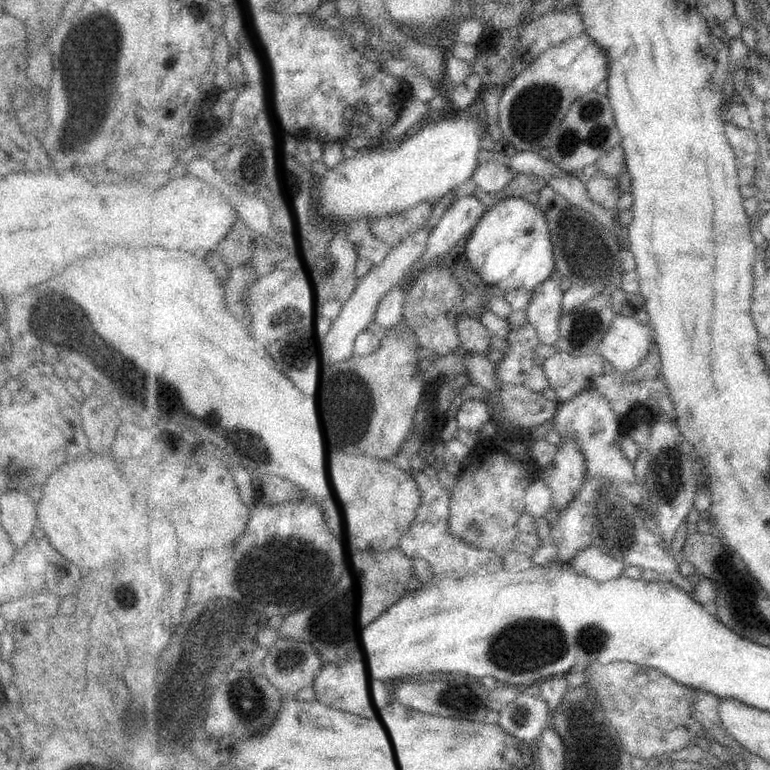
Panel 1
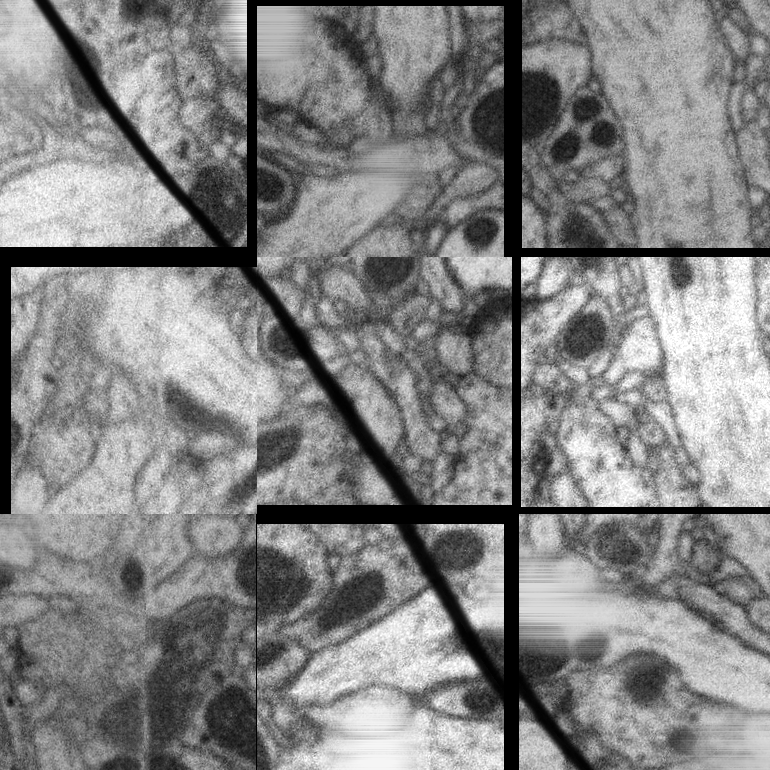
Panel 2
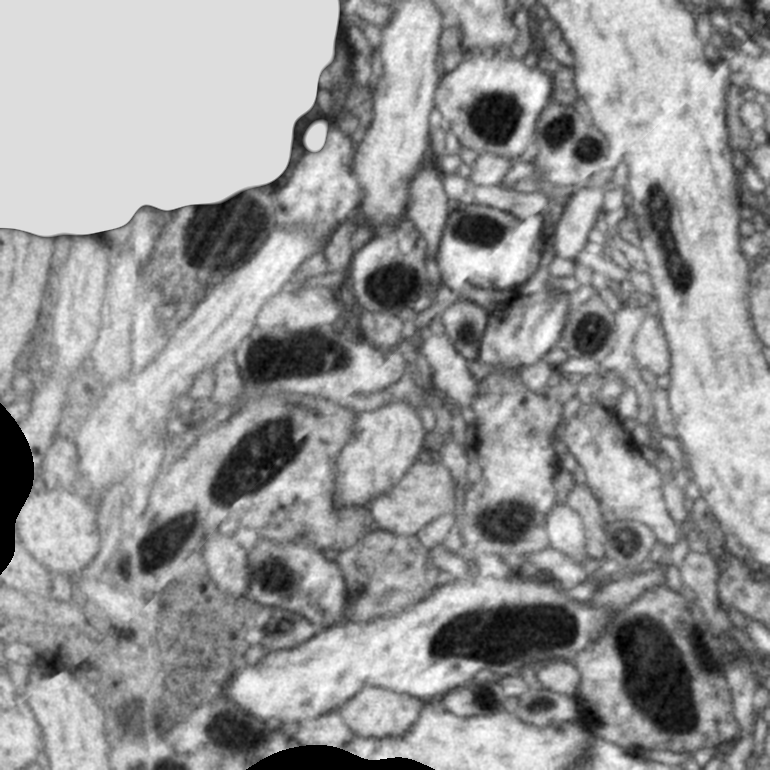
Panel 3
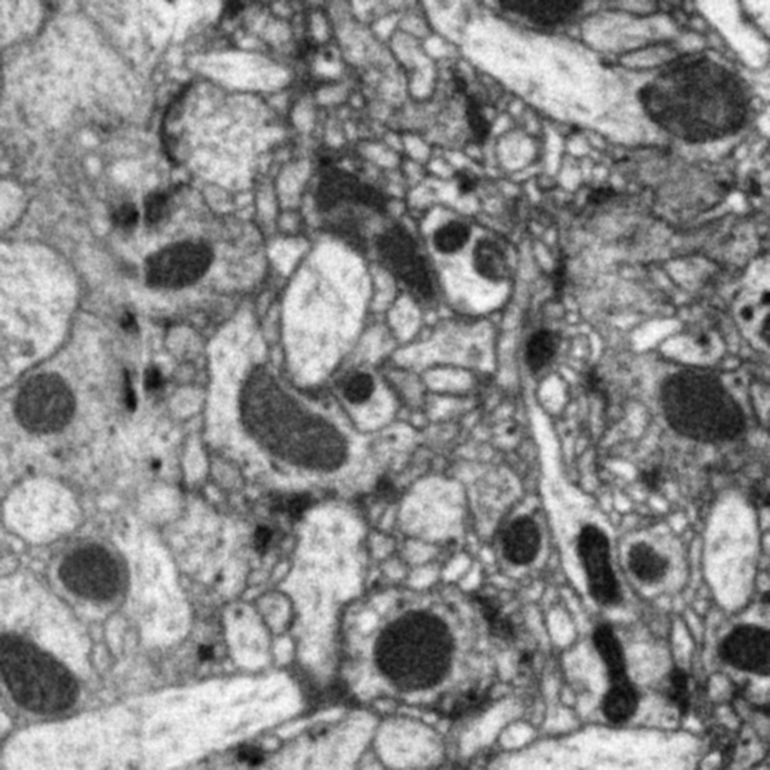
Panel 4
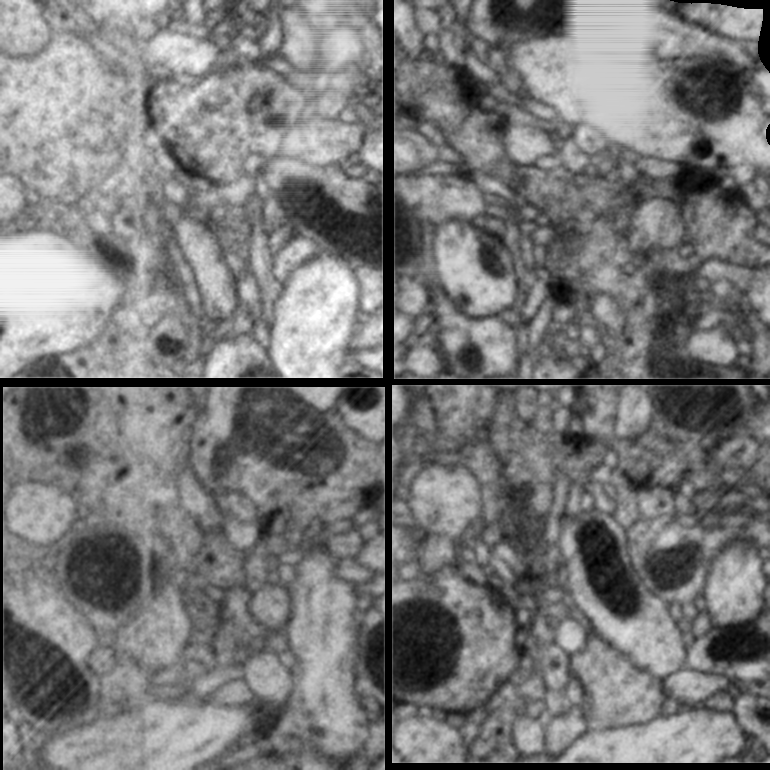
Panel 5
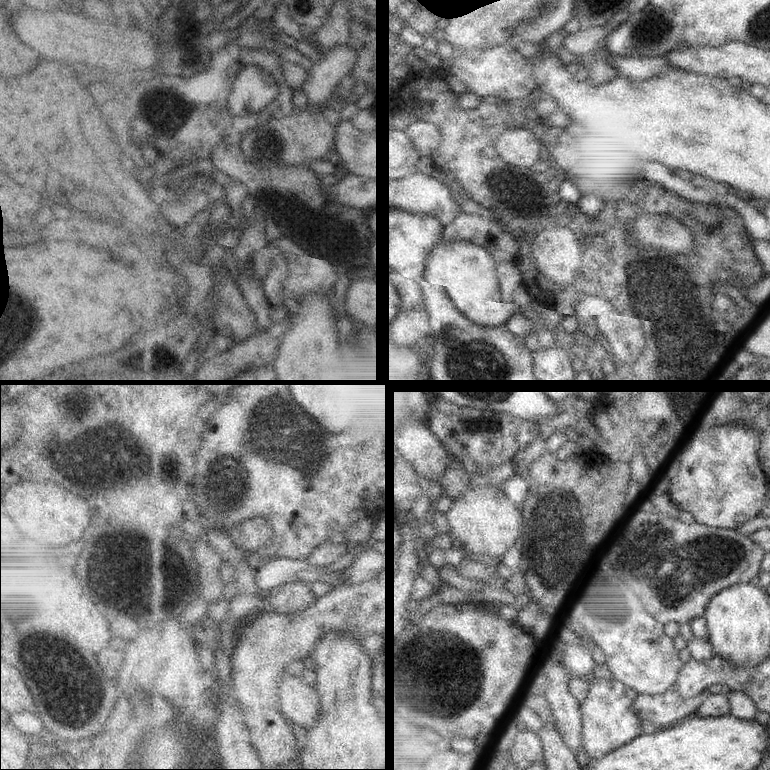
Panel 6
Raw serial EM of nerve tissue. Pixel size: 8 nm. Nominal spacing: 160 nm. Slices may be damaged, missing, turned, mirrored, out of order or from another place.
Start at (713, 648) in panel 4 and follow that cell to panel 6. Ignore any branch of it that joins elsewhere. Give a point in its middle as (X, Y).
(767, 687)

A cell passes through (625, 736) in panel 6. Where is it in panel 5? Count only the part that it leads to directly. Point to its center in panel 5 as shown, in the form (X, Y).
(625, 696)

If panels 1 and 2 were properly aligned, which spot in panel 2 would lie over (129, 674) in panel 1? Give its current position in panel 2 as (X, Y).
(122, 673)

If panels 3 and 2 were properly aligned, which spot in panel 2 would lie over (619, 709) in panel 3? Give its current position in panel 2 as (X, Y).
(605, 724)

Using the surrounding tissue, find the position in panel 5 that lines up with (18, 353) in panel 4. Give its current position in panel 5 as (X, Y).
(15, 346)

